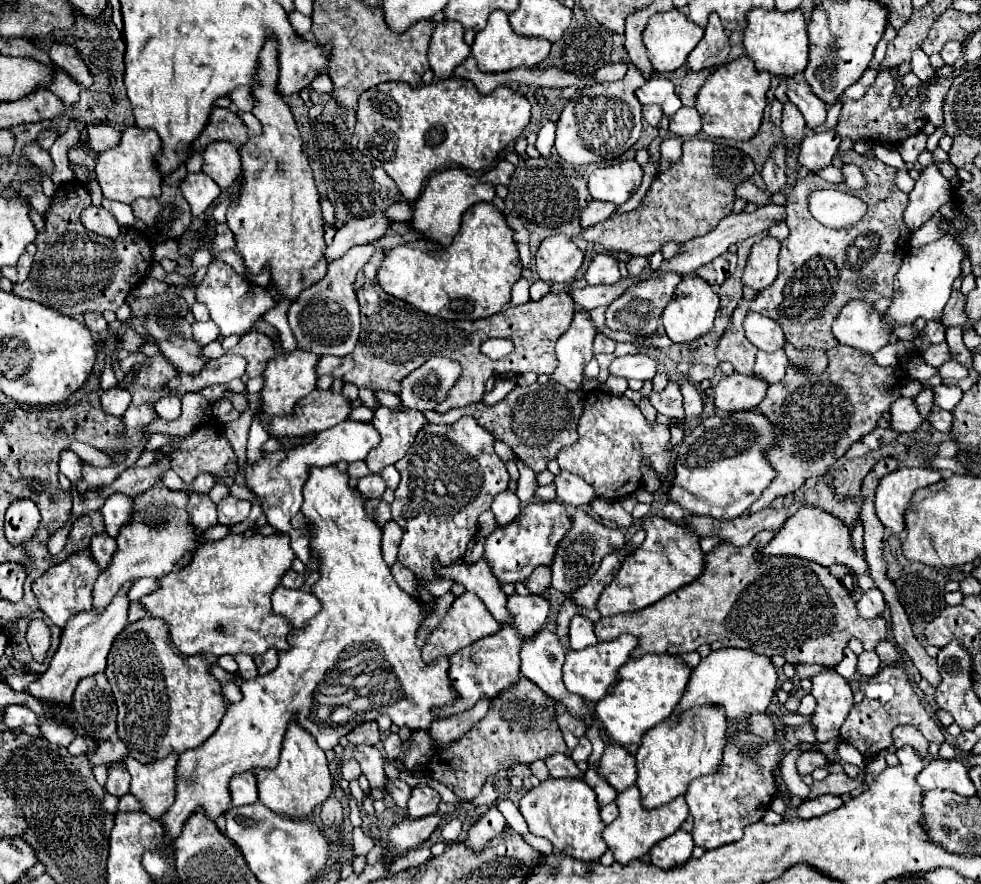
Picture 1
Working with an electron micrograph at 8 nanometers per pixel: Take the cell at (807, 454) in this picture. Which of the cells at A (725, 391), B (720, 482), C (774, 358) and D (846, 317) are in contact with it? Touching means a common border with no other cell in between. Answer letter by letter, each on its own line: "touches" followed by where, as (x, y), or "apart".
A: touches (764, 397)
B: touches (767, 456)
C: touches (783, 376)
D: touches (854, 347)

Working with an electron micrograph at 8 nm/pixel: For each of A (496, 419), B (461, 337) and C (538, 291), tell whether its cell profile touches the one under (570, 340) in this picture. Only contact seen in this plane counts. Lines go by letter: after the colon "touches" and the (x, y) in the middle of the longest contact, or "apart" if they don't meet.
A: touches (565, 386)
B: touches (557, 340)
C: apart

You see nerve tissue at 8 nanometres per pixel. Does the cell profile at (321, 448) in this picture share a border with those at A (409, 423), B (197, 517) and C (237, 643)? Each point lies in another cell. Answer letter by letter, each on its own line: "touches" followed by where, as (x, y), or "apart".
A: touches (380, 439)
B: apart
C: touches (290, 543)

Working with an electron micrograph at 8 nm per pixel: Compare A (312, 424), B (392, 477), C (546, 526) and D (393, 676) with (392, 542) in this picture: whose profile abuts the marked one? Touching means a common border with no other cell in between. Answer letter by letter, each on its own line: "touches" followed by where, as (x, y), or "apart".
A: apart
B: apart
C: apart
D: touches (381, 550)

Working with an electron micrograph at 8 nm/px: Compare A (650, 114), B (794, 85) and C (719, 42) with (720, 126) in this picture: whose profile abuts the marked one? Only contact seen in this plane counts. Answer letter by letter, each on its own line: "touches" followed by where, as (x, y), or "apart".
A: apart
B: apart
C: touches (720, 65)

